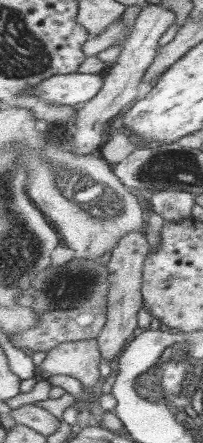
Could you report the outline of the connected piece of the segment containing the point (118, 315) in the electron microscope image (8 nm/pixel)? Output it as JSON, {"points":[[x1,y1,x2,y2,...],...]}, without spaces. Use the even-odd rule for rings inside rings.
{"points":[[131,231,127,233,119,245,113,249,110,261,107,264,109,269,110,291,110,321,98,337,103,357,110,362,125,351,125,348,133,341,135,331,139,329,139,313,145,306,144,286,144,261,149,252,150,246,144,232]]}

